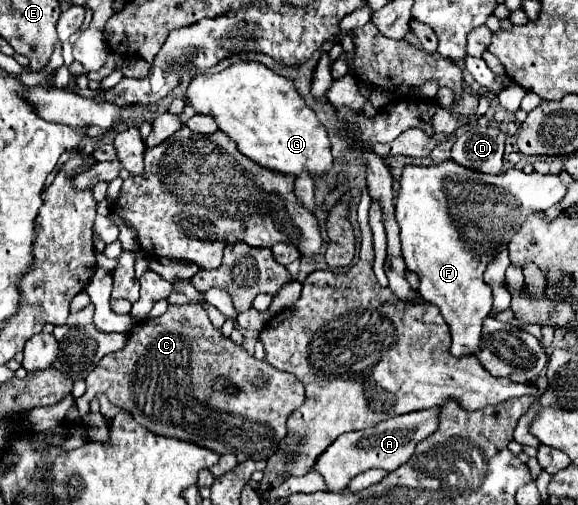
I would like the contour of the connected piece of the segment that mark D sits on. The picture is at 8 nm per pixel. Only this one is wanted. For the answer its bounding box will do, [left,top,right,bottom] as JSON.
[451,125,507,173]

